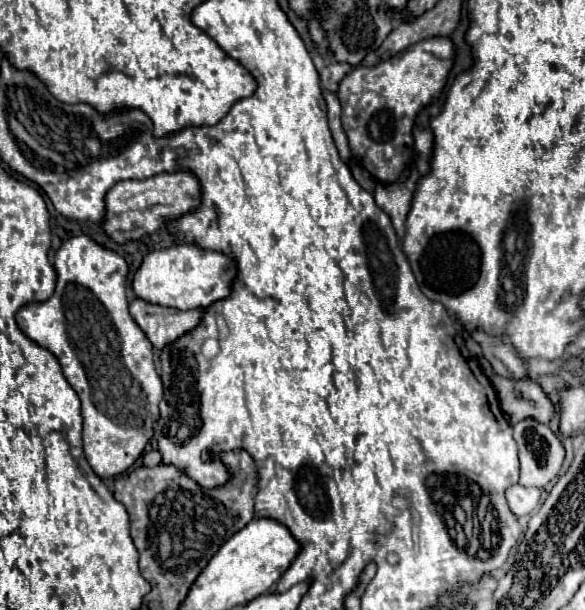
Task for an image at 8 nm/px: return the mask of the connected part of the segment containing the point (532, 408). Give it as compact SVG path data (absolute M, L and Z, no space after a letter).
M497 374L491 376L491 382L497 390L501 408L511 424L517 424L523 418L535 418L543 424L547 424L553 414L553 402L543 392L543 388L531 380L513 382L507 378L501 378Z

